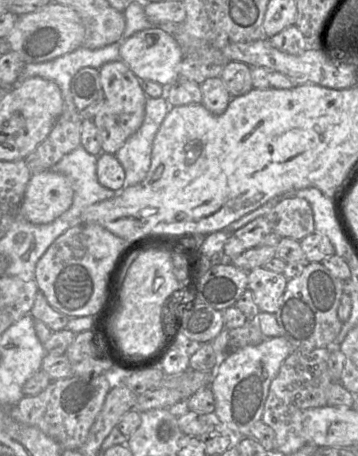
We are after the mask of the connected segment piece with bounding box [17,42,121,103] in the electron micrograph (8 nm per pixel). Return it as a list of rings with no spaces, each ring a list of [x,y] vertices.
[[[115,42],[98,49],[79,47],[76,50],[41,63],[28,63],[20,74],[17,83],[27,78],[38,76],[55,82],[60,88],[64,103],[72,102],[70,90],[72,77],[83,67],[99,70],[104,64],[121,60],[120,42]]]

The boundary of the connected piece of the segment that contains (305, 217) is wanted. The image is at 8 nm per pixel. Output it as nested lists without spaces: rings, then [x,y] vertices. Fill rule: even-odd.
[[[281,197],[273,209],[264,216],[270,222],[272,231],[281,237],[302,240],[316,231],[312,207],[302,197]]]

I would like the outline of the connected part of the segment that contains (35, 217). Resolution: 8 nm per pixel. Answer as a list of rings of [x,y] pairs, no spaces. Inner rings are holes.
[[[54,170],[31,175],[19,215],[33,224],[47,224],[72,204],[73,190],[67,178]]]

